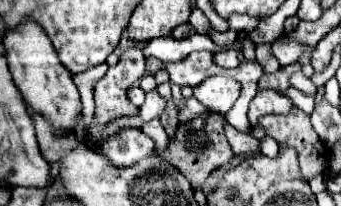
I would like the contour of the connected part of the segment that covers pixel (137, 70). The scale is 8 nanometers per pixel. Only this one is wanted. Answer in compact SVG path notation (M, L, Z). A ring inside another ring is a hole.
M139 46L123 50L119 62L95 86L95 115L99 122L109 122L123 114L137 114L137 108L127 100L127 90L143 76L145 56Z

